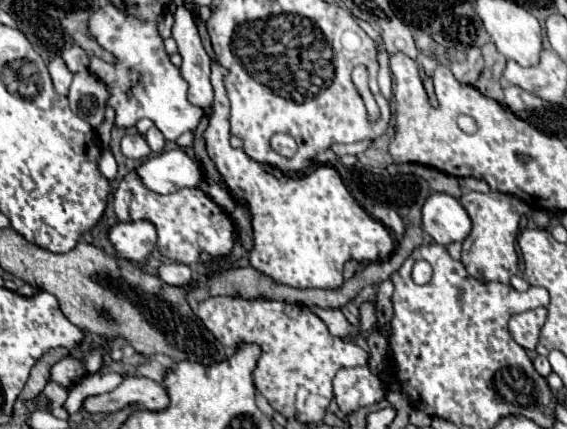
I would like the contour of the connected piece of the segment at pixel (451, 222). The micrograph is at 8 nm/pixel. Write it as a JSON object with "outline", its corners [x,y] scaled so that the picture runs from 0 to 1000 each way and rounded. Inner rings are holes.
{"outline":[[[760,450],[746,478],[746,534],[767,566],[817,562],[831,538],[831,510],[810,464],[788,450]]]}

